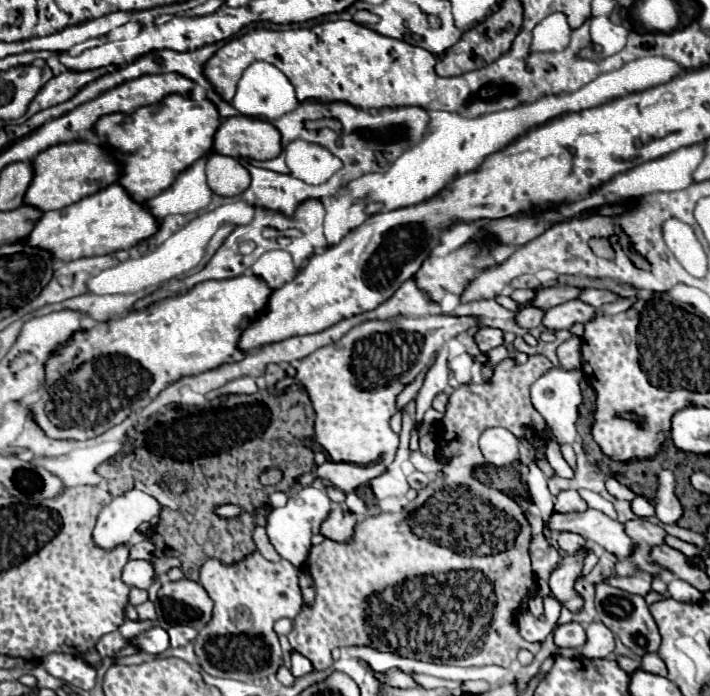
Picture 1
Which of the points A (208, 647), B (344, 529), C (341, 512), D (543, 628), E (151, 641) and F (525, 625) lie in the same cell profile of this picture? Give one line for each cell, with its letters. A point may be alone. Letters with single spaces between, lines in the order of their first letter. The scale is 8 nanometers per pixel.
A
B C
D F
E

